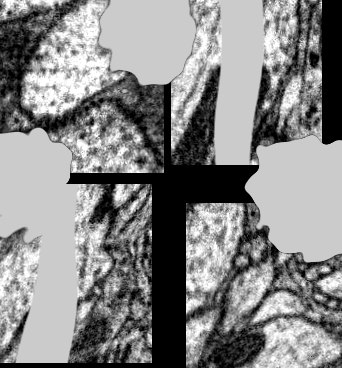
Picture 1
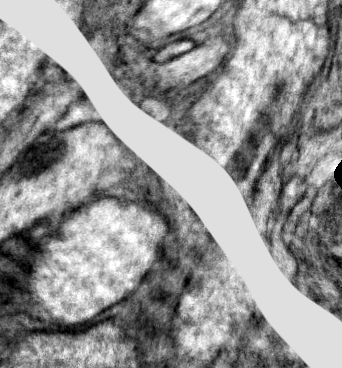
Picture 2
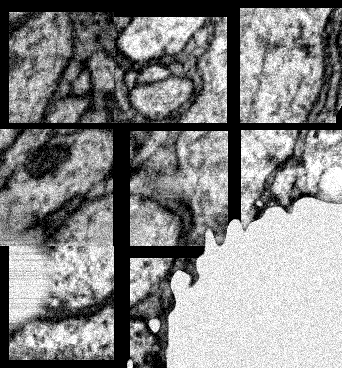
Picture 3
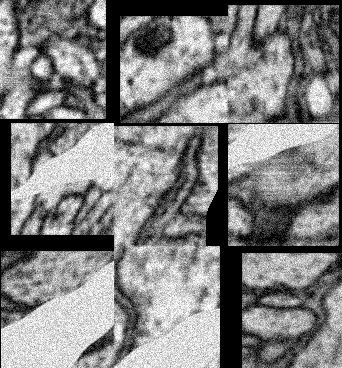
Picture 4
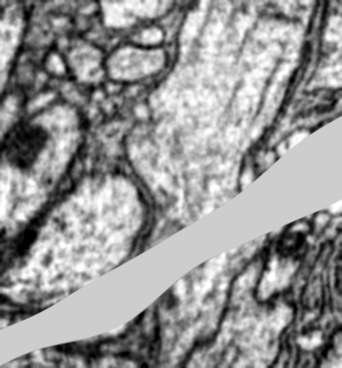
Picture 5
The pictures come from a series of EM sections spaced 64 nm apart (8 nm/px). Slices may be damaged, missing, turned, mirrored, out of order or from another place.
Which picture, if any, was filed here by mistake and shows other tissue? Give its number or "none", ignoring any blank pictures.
none

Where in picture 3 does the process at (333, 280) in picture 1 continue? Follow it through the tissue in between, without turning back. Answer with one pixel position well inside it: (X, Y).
(156, 101)

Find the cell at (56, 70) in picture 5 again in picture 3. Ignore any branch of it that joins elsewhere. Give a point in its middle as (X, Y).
(82, 86)

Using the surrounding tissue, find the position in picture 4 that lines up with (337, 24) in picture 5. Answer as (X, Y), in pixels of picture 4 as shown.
(211, 155)

